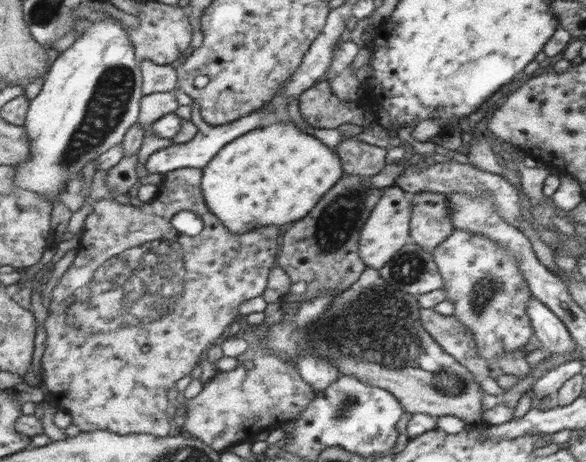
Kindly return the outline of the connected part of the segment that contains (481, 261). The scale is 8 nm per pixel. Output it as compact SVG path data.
M453 228L453 231L445 241L430 251L443 281L441 290L446 292L445 300L453 303L453 316L472 332L479 358L491 362L495 358L505 358L506 354L522 348L531 336L531 328L529 328L531 319L527 315L527 304L528 298L533 296L528 289L528 283L524 281L523 274L517 268L516 258L506 252L502 246L498 246L496 242L480 234L457 228Z

